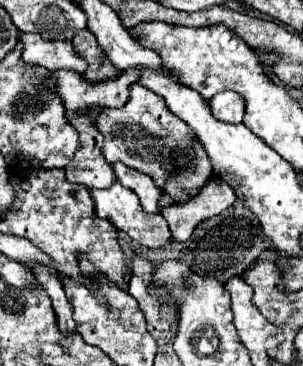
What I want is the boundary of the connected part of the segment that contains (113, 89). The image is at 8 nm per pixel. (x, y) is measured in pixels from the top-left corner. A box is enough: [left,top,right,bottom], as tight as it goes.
[47,71,139,115]

